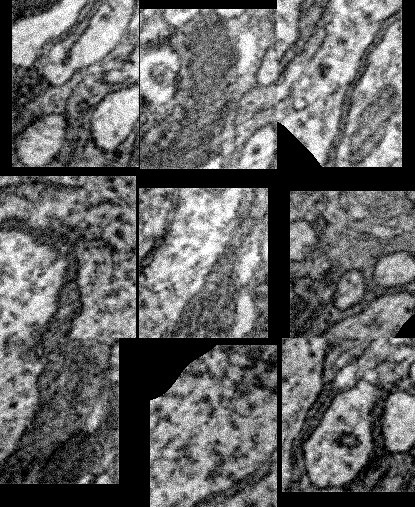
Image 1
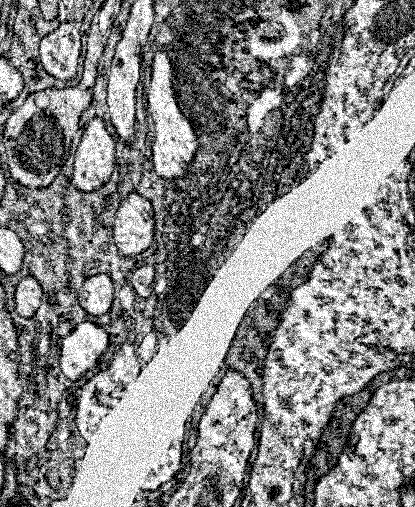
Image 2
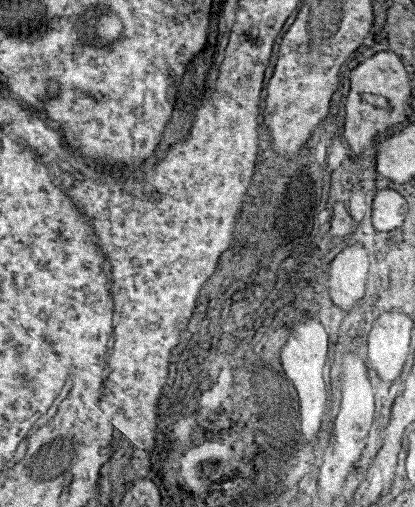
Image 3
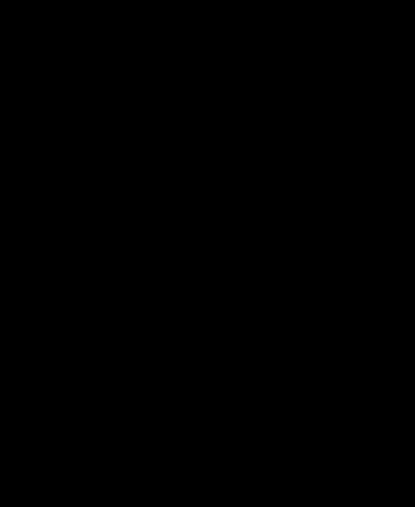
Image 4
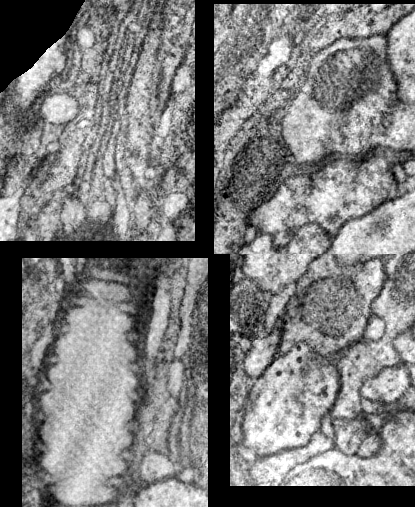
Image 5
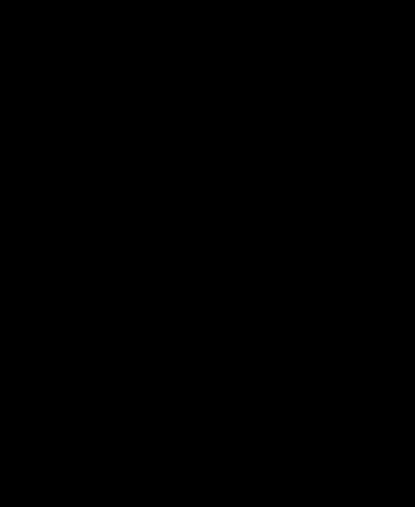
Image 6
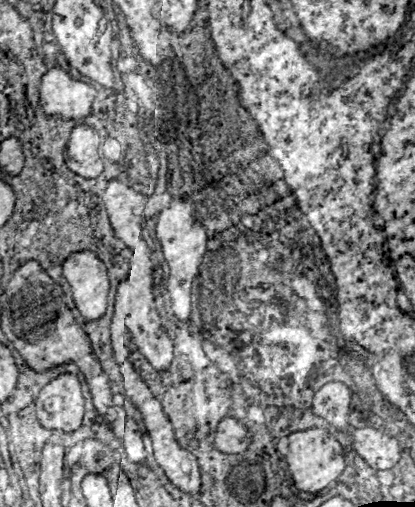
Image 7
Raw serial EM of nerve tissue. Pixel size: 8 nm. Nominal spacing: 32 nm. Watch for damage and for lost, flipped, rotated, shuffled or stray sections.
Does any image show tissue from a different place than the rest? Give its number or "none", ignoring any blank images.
5

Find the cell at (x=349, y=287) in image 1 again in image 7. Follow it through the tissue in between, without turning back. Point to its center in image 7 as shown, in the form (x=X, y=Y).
(x=12, y=159)

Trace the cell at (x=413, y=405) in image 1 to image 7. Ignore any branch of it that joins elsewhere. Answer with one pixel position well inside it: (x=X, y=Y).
(x=60, y=95)

